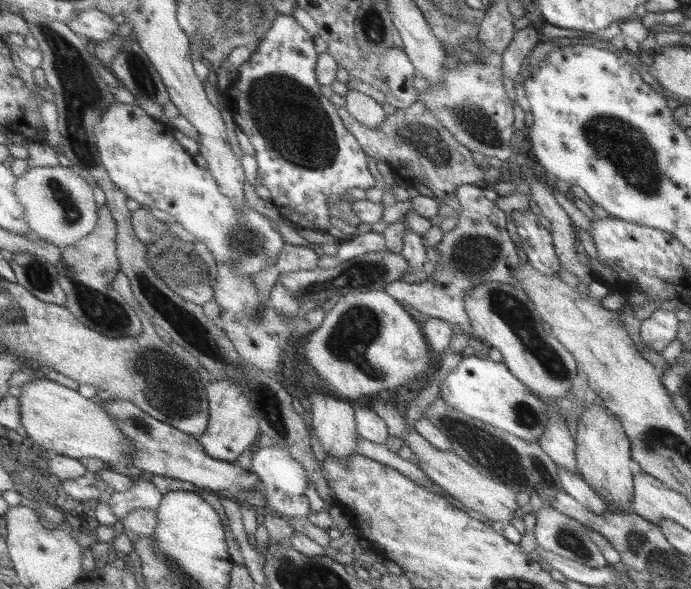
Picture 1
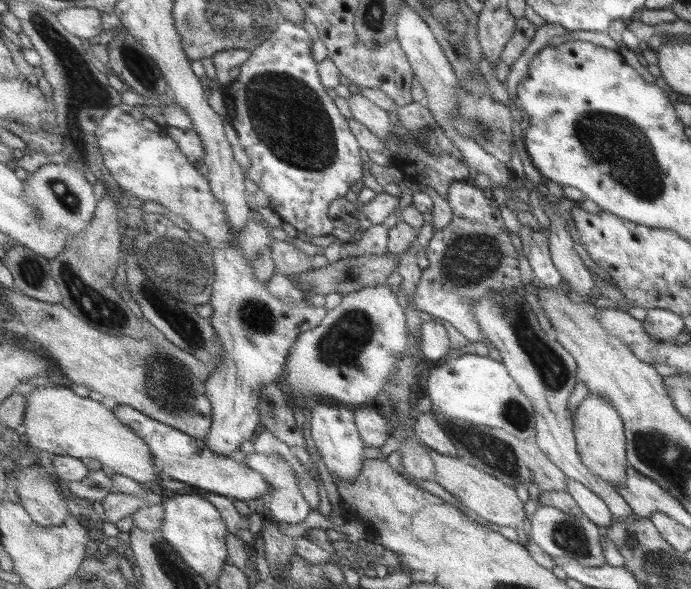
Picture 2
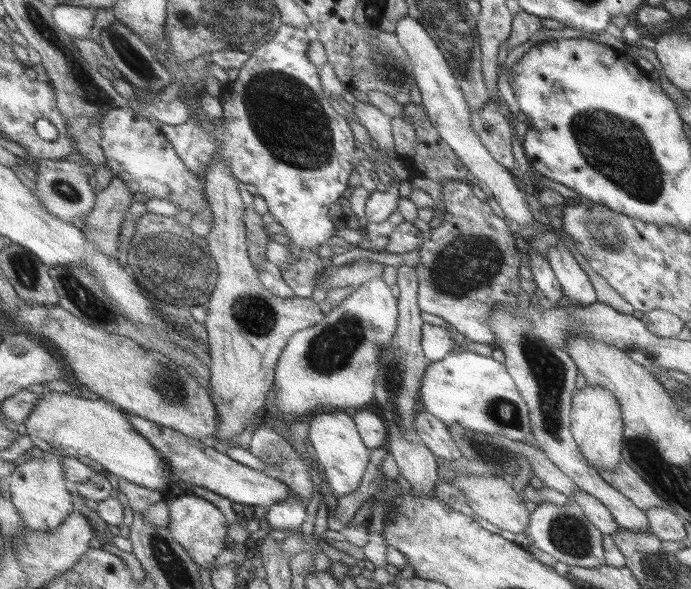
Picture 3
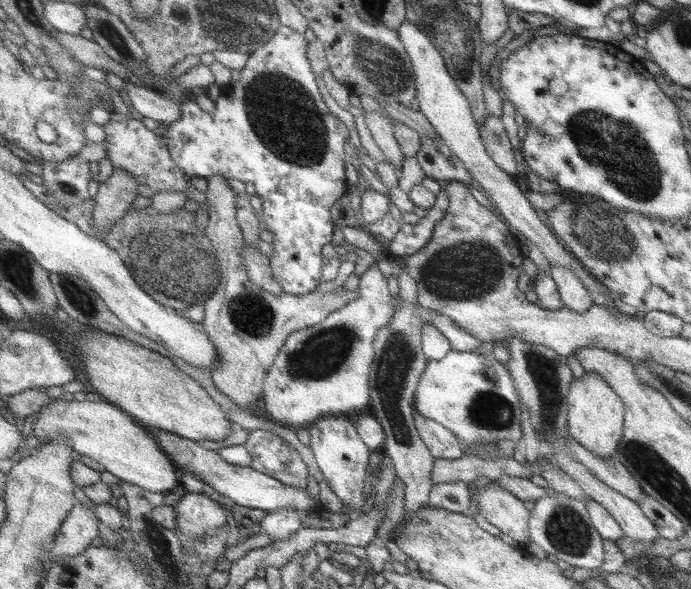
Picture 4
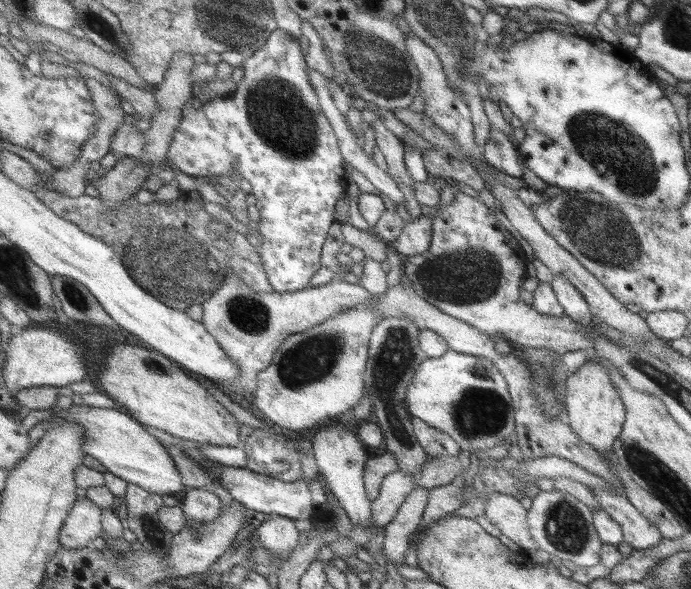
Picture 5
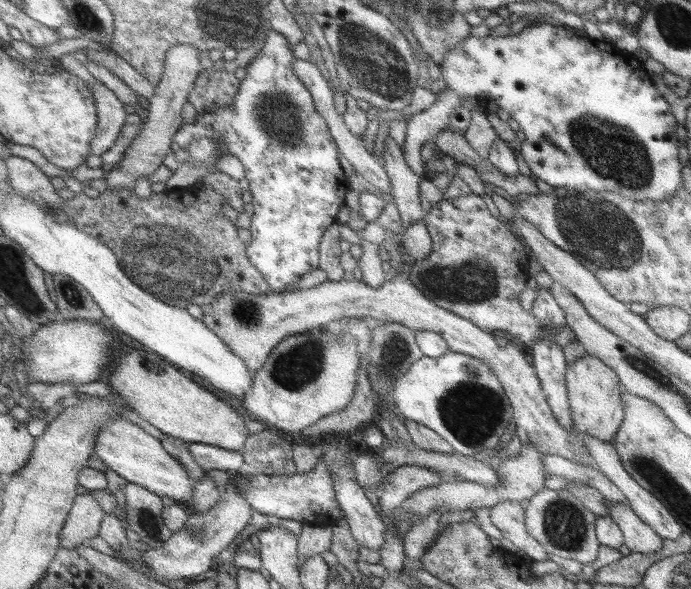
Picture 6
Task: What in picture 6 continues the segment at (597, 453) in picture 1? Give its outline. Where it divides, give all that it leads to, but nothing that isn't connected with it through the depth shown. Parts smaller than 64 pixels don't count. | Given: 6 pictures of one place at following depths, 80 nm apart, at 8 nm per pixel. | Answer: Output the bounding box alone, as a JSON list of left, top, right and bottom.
[566,354,624,443]

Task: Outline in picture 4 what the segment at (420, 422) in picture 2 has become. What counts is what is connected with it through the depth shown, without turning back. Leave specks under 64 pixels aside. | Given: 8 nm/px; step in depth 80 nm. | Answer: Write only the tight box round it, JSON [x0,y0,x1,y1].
[416,413,465,460]

